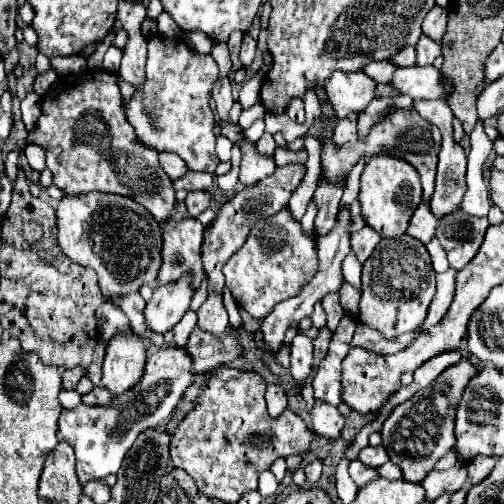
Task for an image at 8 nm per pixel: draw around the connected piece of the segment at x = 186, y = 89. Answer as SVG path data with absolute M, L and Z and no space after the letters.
M151 35L147 39L145 83L135 89L129 101L123 101L123 111L137 139L155 151L177 153L191 171L213 173L219 165L215 155L215 117L209 109L213 79L219 69L211 55L193 53L181 39Z

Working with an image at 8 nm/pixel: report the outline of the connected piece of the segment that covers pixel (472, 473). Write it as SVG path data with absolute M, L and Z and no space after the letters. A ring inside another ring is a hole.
M479 455L473 463L469 463L469 485L477 485L481 483L485 477L489 475L491 469L495 466L497 458Z

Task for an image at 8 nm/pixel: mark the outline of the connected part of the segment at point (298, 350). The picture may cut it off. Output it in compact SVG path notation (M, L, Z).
M297 335L291 345L291 377L297 381L299 387L305 385L311 369L313 369L313 341L309 337Z

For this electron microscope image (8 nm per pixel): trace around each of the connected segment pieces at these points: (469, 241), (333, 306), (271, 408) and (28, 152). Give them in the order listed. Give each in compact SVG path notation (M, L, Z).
M451 211L439 219L435 237L453 269L463 269L477 255L487 227L489 221L485 217L471 217L463 211Z
M337 293L327 295L327 297L323 299L323 309L325 309L325 313L327 313L327 325L329 325L329 329L335 331L335 327L337 327L339 321L341 321L341 317L345 315L345 311L343 311L341 305L339 305L339 295L337 295Z
M267 385L265 401L267 401L267 411L271 419L277 419L287 409L287 393L283 391L281 385Z
M27 145L23 149L25 157L27 157L27 163L31 169L35 171L43 171L45 169L45 151L41 151L41 147L33 147L33 145Z

